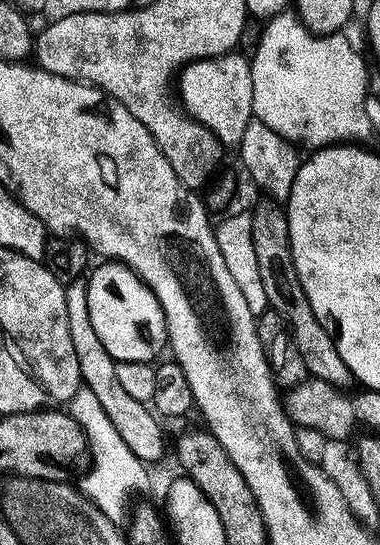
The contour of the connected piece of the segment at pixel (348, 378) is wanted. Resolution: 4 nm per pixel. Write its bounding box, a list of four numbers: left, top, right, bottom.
[252,199,354,391]

